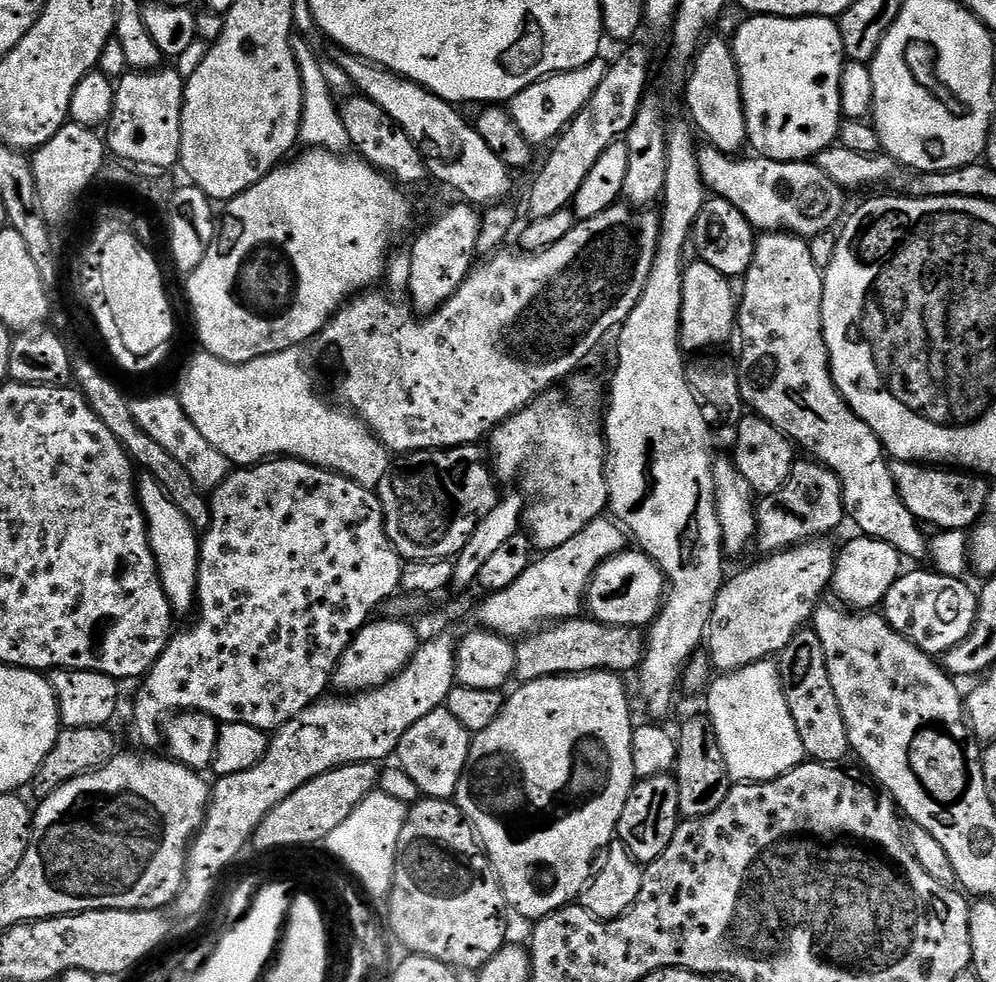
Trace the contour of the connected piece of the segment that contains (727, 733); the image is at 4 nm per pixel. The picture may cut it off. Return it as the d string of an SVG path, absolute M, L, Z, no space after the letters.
M775 659L759 660L750 666L739 668L736 672L717 675L707 689L707 696L706 715L714 722L718 746L722 746L722 755L726 757L726 770L733 781L771 782L788 775L791 768L799 768L805 763L802 738L798 738L798 726L794 726L794 718L790 714L784 683L780 677L780 665Z

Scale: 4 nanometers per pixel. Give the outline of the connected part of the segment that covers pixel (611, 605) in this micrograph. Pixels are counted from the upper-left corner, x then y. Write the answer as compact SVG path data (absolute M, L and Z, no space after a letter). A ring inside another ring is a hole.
M625 550L604 561L586 593L586 608L591 619L614 626L638 628L651 625L660 615L660 609L666 599L666 581L656 562L639 550Z

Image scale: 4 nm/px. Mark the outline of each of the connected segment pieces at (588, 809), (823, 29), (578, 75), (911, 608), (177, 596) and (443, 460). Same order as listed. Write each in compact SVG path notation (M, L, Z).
M583 672L577 676L547 676L541 680L529 680L519 685L513 696L509 695L504 702L502 714L486 726L486 730L475 733L470 746L470 754L466 758L466 770L462 770L462 778L458 782L458 790L454 803L462 810L462 814L472 823L472 828L484 849L496 877L504 891L504 897L513 913L525 916L532 922L545 919L552 912L567 909L568 904L577 899L580 893L592 881L602 857L612 847L617 839L616 827L620 821L622 810L632 793L632 786L637 777L634 768L634 758L631 756L632 733L632 704L628 701L628 692L619 675L614 672Z
M755 14L747 17L748 21L736 32L736 37L731 37L730 43L732 53L736 55L736 65L740 71L740 85L742 86L742 98L744 99L744 113L748 123L748 144L756 147L759 155L767 160L783 160L785 162L808 162L826 149L837 143L842 123L842 94L840 87L844 81L844 66L846 57L842 46L842 34L840 25L835 19L827 16L757 16Z
M597 58L591 60L585 68L579 68L573 72L557 72L555 76L546 76L538 83L522 90L510 101L510 111L524 137L536 146L546 143L547 140L555 141L578 114L578 110L582 110L582 106L590 102L590 94L598 90L598 85L601 84L609 67L609 61Z
M932 570L901 575L894 586L890 586L884 599L884 621L929 656L943 657L963 642L976 624L978 596L966 581L959 576L942 576Z
M147 474L139 477L136 499L140 502L144 521L148 524L150 546L173 613L193 611L196 608L196 587L200 573L201 533L192 525L190 518L186 518L186 514L182 514L182 510L170 502L170 494L166 494L166 490L162 490L162 486L158 486L158 482L154 482L154 478Z
M476 446L441 448L430 452L405 452L397 455L388 465L386 478L382 478L378 495L380 509L384 511L384 525L394 550L405 561L446 560L460 555L470 534L478 530L478 522L494 510L498 499L498 481L489 461Z

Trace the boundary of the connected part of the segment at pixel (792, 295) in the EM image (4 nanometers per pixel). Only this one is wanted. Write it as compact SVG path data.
M783 230L761 235L756 241L754 262L744 273L742 283L744 296L742 292L738 300L738 336L744 339L744 349L738 359L738 371L740 393L745 405L784 433L793 445L801 449L804 447L808 451L805 453L831 469L844 487L844 507L850 513L850 520L860 527L857 529L863 535L894 546L900 551L901 557L908 559L909 556L912 560L927 557L930 552L929 537L924 537L916 521L917 513L896 489L884 443L876 437L866 421L856 417L832 381L832 363L828 361L828 347L822 326L824 277L821 268L814 262L809 241Z

